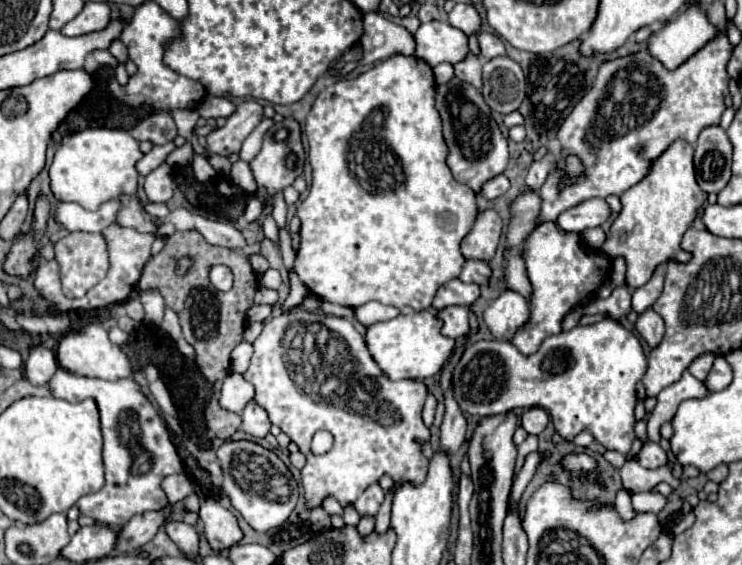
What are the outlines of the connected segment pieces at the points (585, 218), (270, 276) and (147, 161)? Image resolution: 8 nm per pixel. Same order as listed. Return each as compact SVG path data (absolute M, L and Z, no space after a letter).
M590 198L580 202L578 206L564 210L558 216L556 224L564 232L582 232L586 228L602 226L602 222L606 222L608 216L610 216L610 208L606 206L606 202L602 198Z
M269 268L259 282L260 287L279 288L282 283L280 273L276 269Z
M168 142L166 146L154 146L148 154L144 154L144 156L136 162L138 174L146 176L146 174L150 174L152 170L156 170L156 168L166 160L166 156L168 156L174 148L176 148L174 142Z

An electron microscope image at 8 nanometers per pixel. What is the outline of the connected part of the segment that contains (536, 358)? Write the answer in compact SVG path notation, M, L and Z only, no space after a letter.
M602 320L596 324L582 326L568 332L554 334L546 338L540 350L532 356L522 356L510 342L498 340L480 340L468 344L466 352L462 354L458 366L454 368L454 396L462 406L462 412L478 414L478 416L492 416L492 414L506 414L516 408L544 408L554 428L566 438L572 440L578 432L588 430L596 442L600 442L606 450L616 450L620 454L628 454L632 448L634 434L634 406L636 406L636 384L646 374L646 362L632 362L634 358L642 358L642 348L614 348L614 322Z

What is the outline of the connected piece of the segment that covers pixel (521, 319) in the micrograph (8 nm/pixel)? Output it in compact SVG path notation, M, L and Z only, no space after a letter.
M506 288L484 312L484 322L494 338L506 340L514 336L514 330L518 330L518 326L526 324L526 318L530 318L526 298L510 288Z

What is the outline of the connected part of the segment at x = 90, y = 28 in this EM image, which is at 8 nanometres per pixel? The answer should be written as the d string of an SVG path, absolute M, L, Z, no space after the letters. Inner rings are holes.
M86 2L84 10L60 32L64 36L82 36L104 30L110 24L110 6L106 2Z

